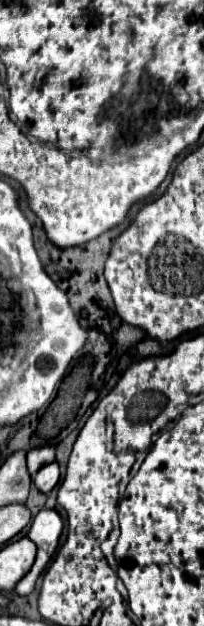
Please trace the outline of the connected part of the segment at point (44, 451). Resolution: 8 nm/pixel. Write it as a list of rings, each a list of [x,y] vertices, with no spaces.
[[[50,442],[40,444],[40,446],[34,446],[34,448],[28,452],[28,470],[30,470],[30,474],[34,476],[34,472],[36,472],[40,466],[54,462],[54,454],[56,454],[56,448],[54,448],[54,444],[50,444]]]

